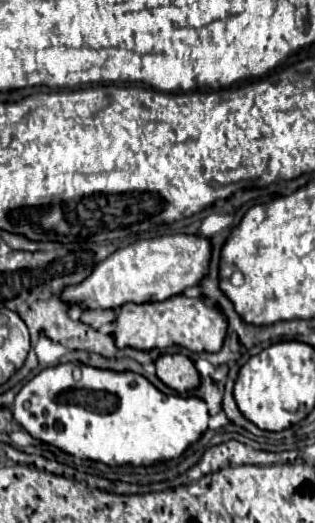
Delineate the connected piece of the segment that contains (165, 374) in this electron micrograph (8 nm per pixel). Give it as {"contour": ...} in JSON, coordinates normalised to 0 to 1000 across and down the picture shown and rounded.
{"contour":[[[527,675],[495,686],[495,717],[508,728],[533,740],[546,740],[565,751],[590,751],[629,740],[635,721],[616,702],[616,694],[578,679],[578,675]]]}

